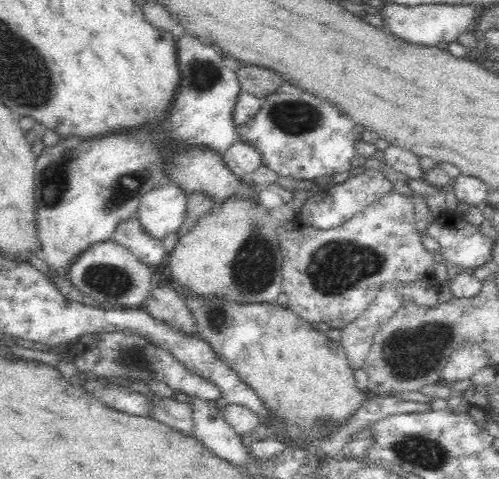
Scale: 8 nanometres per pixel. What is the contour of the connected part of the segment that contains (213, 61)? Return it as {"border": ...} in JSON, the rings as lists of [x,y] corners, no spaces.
{"border":[[[190,35],[178,39],[182,81],[180,93],[176,95],[176,105],[172,107],[172,117],[168,119],[168,127],[172,131],[172,139],[186,139],[188,143],[216,147],[216,151],[224,153],[228,159],[228,147],[236,143],[238,125],[234,123],[234,111],[242,93],[242,85],[238,73],[224,65],[226,57],[214,49],[216,47],[204,45]]]}

